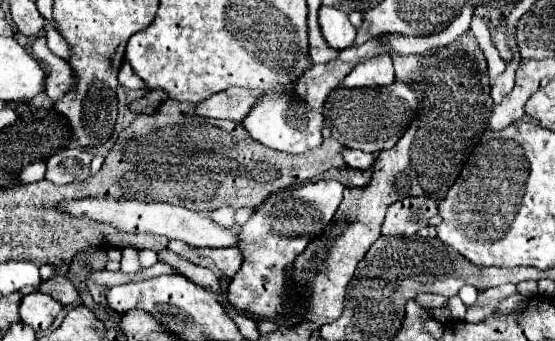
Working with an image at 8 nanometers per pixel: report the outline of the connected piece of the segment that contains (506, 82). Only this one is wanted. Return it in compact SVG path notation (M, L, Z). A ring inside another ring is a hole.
M515 51L515 59L513 59L511 63L507 63L505 73L503 73L501 77L497 77L497 81L495 81L493 89L491 89L491 99L493 99L493 103L495 103L495 105L497 105L497 103L501 103L501 99L503 99L505 95L509 95L509 93L511 93L513 83L515 83L515 71L517 71L519 63L521 63L521 59L519 59L519 53Z

